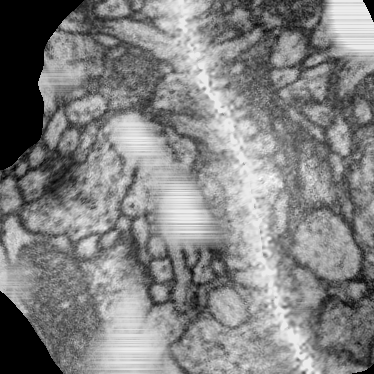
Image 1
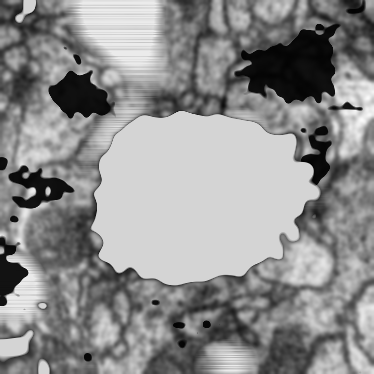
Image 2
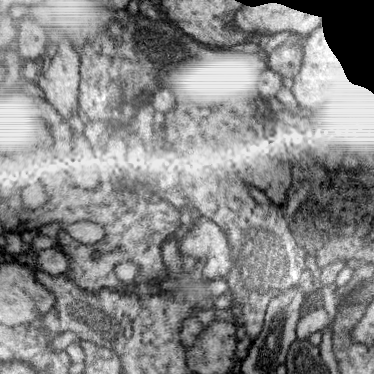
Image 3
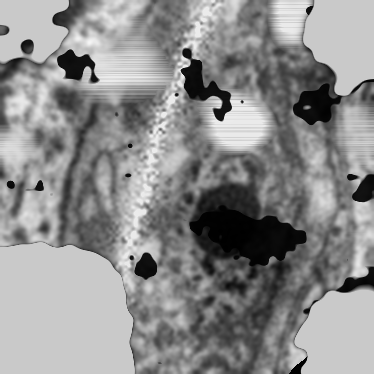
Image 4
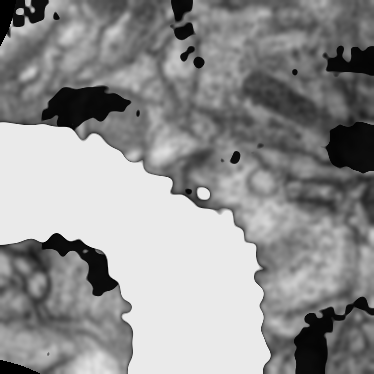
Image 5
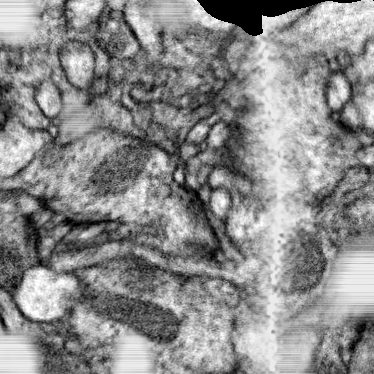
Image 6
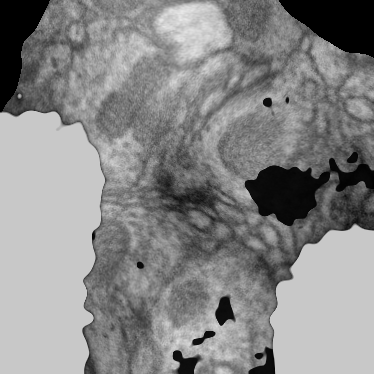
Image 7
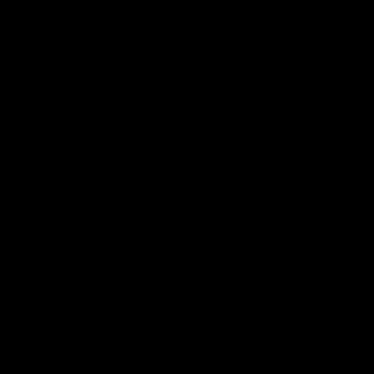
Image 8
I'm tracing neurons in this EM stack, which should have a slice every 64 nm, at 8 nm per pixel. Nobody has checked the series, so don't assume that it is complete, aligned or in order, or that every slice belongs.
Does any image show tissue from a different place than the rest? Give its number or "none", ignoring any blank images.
4

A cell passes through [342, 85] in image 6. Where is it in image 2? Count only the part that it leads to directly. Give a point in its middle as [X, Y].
[16, 59]

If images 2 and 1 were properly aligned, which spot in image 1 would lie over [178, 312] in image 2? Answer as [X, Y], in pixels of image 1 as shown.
[315, 121]

